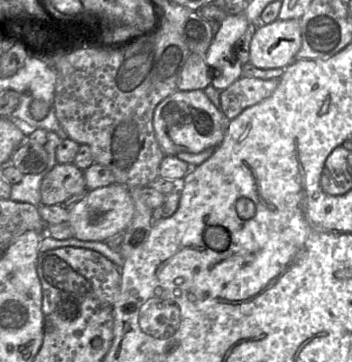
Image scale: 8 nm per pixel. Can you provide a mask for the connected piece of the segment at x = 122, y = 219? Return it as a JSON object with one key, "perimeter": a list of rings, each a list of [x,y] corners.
{"perimeter":[[[114,183],[88,190],[82,200],[66,207],[69,210],[67,222],[73,231],[73,237],[83,241],[103,242],[118,232],[125,232],[134,214],[134,204],[128,188],[120,183]]]}

